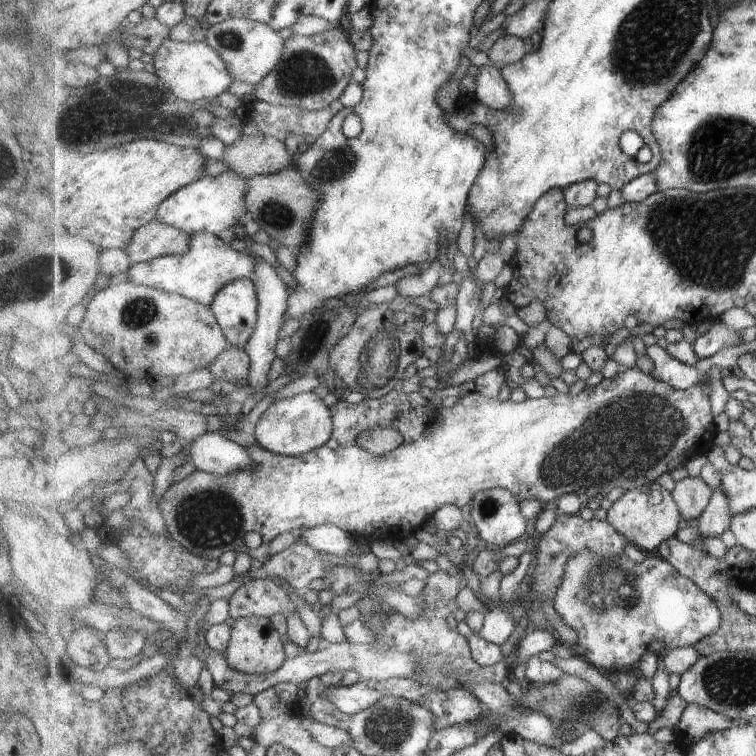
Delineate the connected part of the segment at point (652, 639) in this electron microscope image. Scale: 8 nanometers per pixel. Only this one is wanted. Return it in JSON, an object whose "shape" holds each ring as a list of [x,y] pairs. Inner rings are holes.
{"shape":[[[588,549],[576,553],[570,559],[569,566],[566,568],[566,576],[558,589],[557,595],[554,597],[555,612],[567,626],[577,633],[578,647],[572,650],[573,654],[590,663],[602,673],[619,673],[620,671],[629,671],[631,668],[635,669],[639,664],[639,660],[645,656],[645,652],[659,655],[664,650],[669,652],[669,650],[678,647],[695,647],[701,640],[718,632],[722,626],[722,612],[713,598],[709,597],[693,580],[677,572],[674,566],[659,556],[659,554],[654,552],[645,555],[646,558],[643,562],[633,562],[633,560],[629,560],[624,554],[608,559],[596,553],[591,553]]]}

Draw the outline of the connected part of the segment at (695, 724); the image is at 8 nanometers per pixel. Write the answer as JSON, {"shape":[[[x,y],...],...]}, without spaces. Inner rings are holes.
{"shape":[[[692,703],[687,706],[676,729],[678,745],[685,749],[713,732],[732,728],[736,723],[726,715]]]}

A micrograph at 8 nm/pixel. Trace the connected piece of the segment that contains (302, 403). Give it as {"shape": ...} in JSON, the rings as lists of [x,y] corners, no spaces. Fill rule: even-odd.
{"shape":[[[303,392],[269,405],[256,424],[256,442],[280,456],[297,457],[308,454],[330,442],[334,432],[331,408],[315,392]]]}

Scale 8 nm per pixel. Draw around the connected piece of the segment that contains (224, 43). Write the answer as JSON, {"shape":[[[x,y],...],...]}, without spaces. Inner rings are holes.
{"shape":[[[236,17],[211,26],[207,32],[206,44],[221,54],[230,74],[237,80],[255,86],[278,68],[279,62],[285,55],[285,38],[275,28],[252,19]]]}

